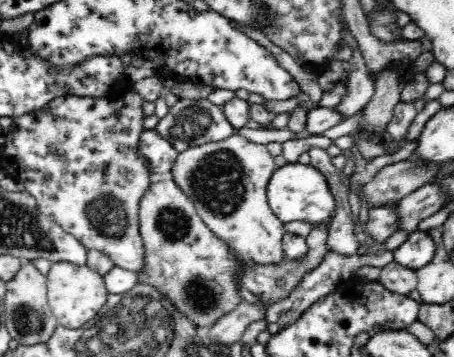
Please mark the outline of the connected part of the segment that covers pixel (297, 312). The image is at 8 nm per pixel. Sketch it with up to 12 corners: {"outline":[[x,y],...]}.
{"outline":[[330,251],[271,305],[264,321],[284,329],[363,265],[384,267],[394,251]]}

